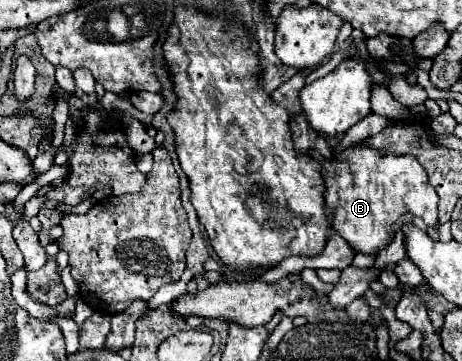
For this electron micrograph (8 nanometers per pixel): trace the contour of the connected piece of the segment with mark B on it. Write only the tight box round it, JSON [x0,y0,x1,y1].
[322,142,438,254]

